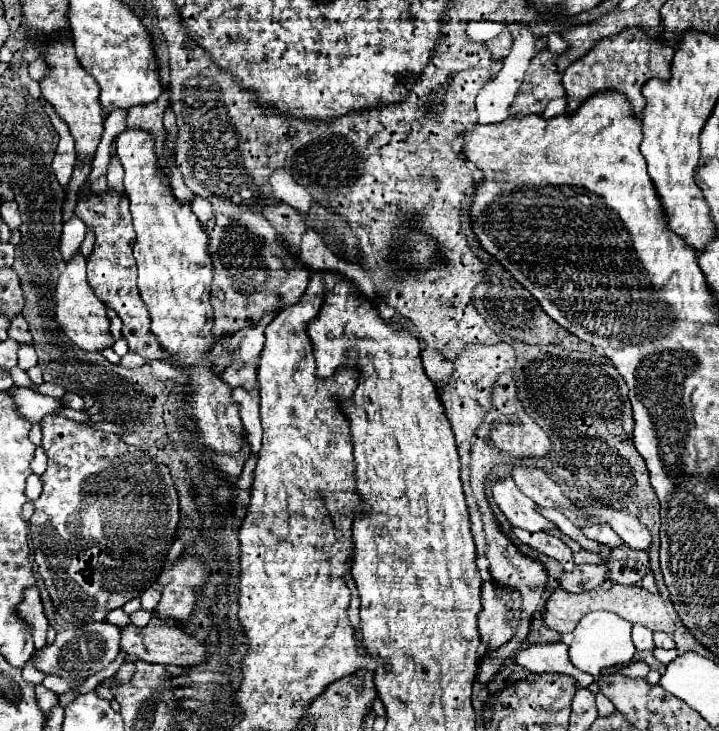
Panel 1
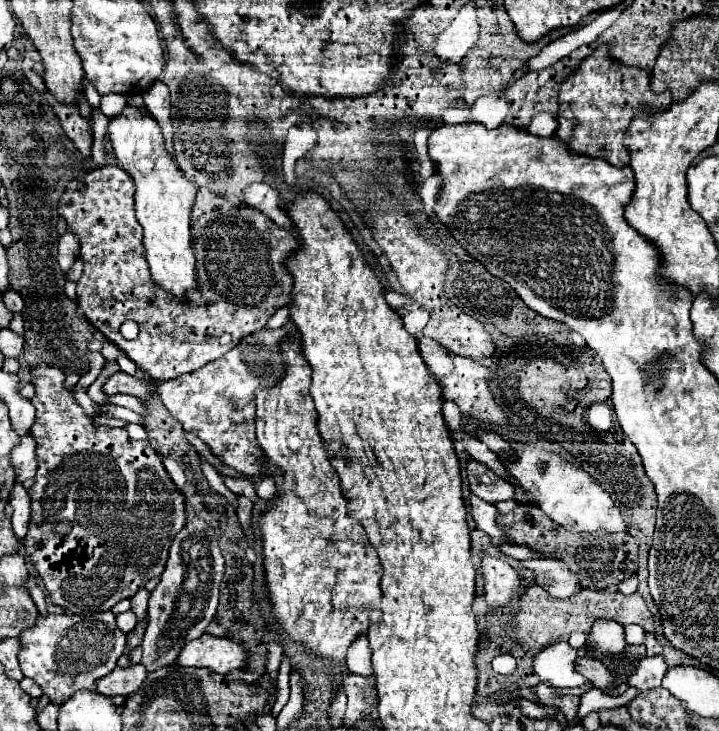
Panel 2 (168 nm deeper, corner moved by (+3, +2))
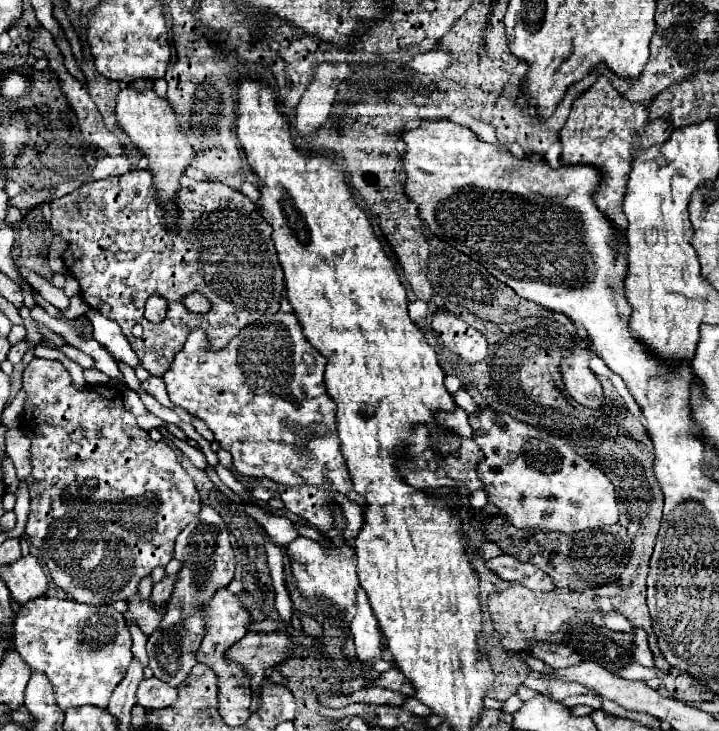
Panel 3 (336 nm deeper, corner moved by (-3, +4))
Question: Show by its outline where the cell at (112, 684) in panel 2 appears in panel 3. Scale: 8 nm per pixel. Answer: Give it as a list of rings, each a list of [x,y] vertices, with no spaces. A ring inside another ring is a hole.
[[[144,678],[136,690],[136,700],[144,708],[166,708],[176,700],[176,688],[158,678]]]

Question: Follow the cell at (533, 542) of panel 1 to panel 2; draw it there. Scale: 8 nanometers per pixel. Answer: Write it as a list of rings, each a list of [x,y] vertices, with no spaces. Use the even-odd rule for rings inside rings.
[[[470,494],[470,506],[472,506],[472,518],[474,518],[476,526],[482,532],[486,532],[488,536],[500,538],[500,540],[506,542],[504,530],[496,526],[496,514],[498,514],[498,510],[492,504],[488,504],[482,498],[478,498],[476,494]]]

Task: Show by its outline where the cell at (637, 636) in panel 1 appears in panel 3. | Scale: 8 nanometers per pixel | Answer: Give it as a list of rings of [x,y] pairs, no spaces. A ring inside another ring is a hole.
[[[612,610],[602,614],[602,622],[608,630],[614,630],[614,632],[634,632],[634,624],[630,624],[630,620],[626,620],[622,614],[616,614]]]

